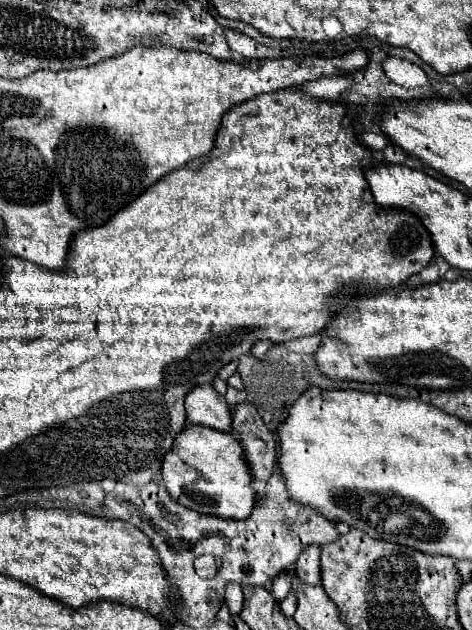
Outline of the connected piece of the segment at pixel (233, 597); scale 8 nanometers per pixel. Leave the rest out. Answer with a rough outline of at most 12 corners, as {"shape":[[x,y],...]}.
{"shape":[[229,583],[225,603],[231,613],[239,613],[243,593],[239,583]]}

